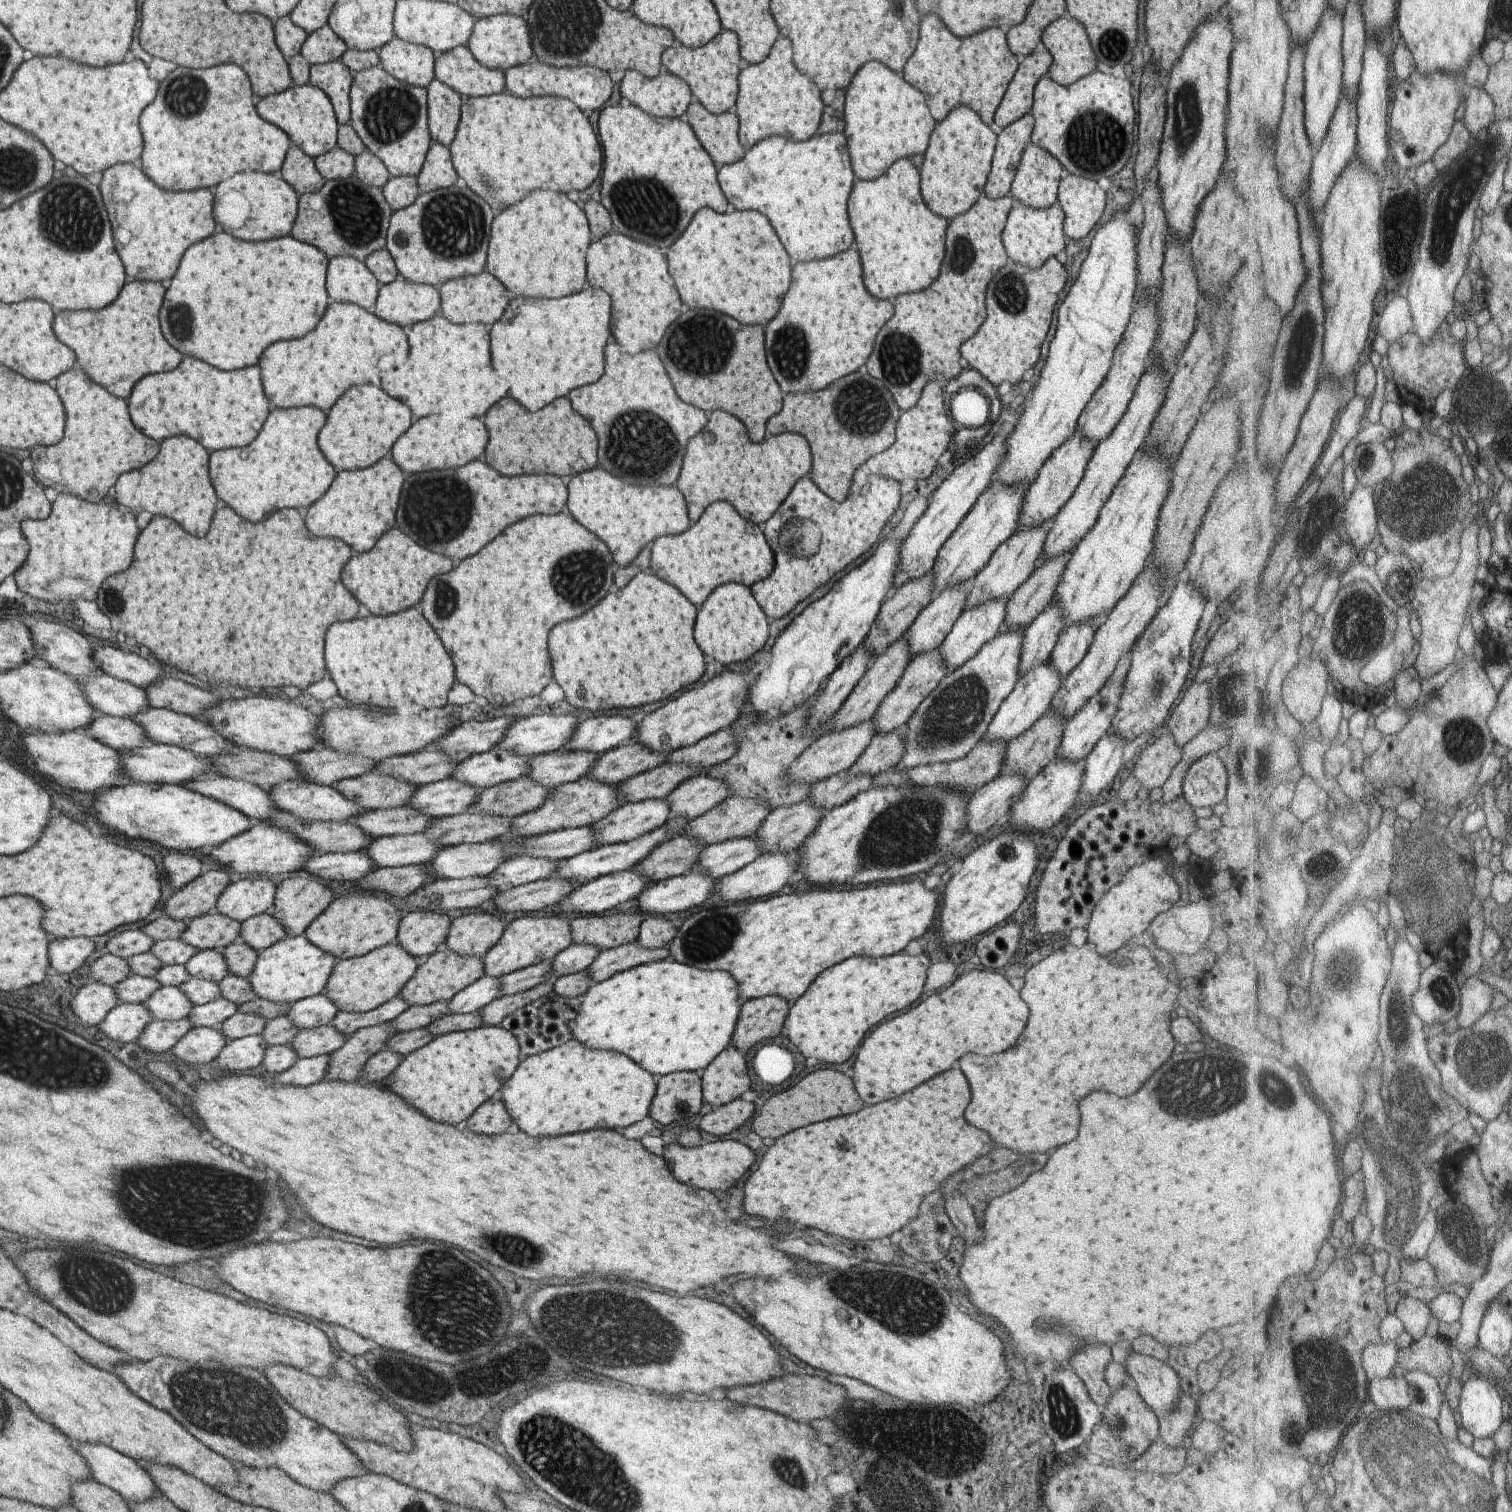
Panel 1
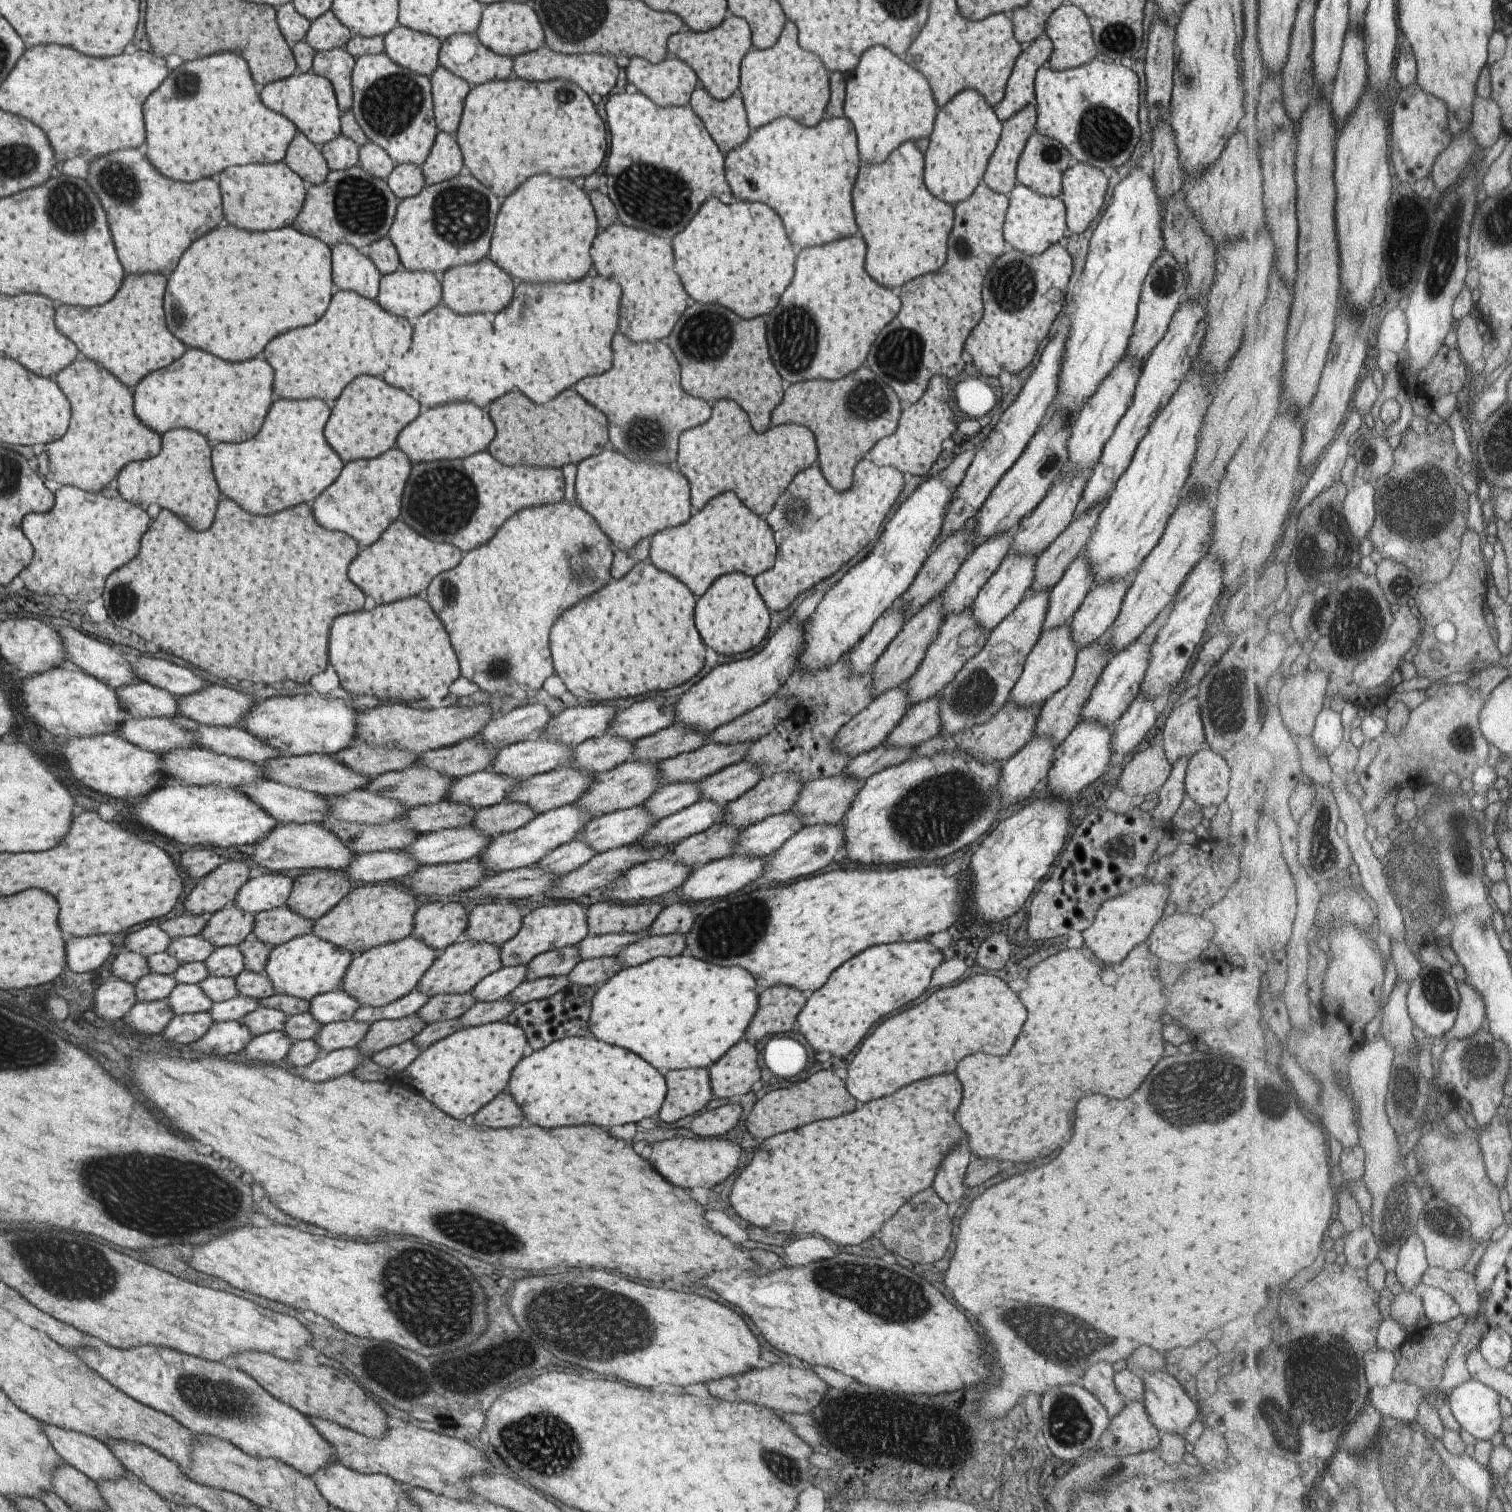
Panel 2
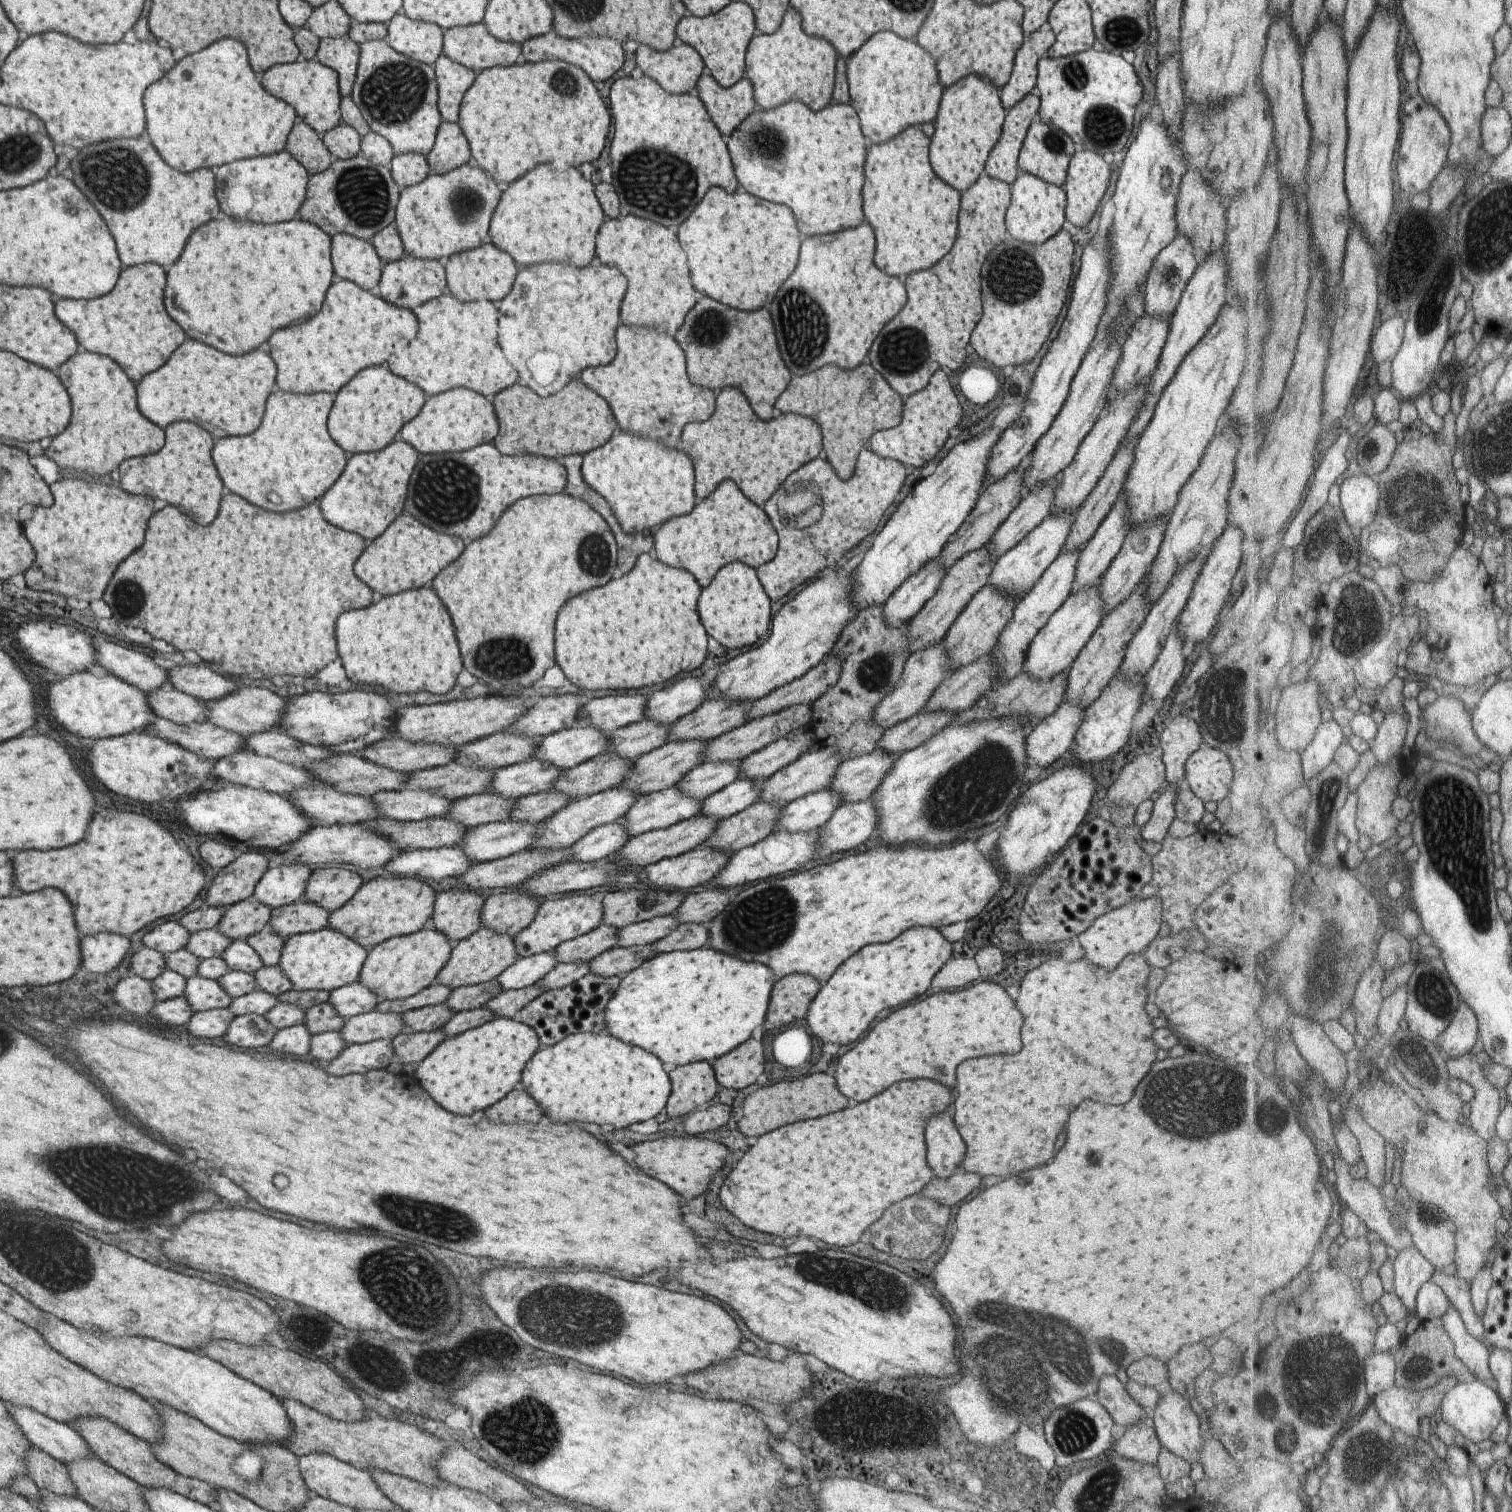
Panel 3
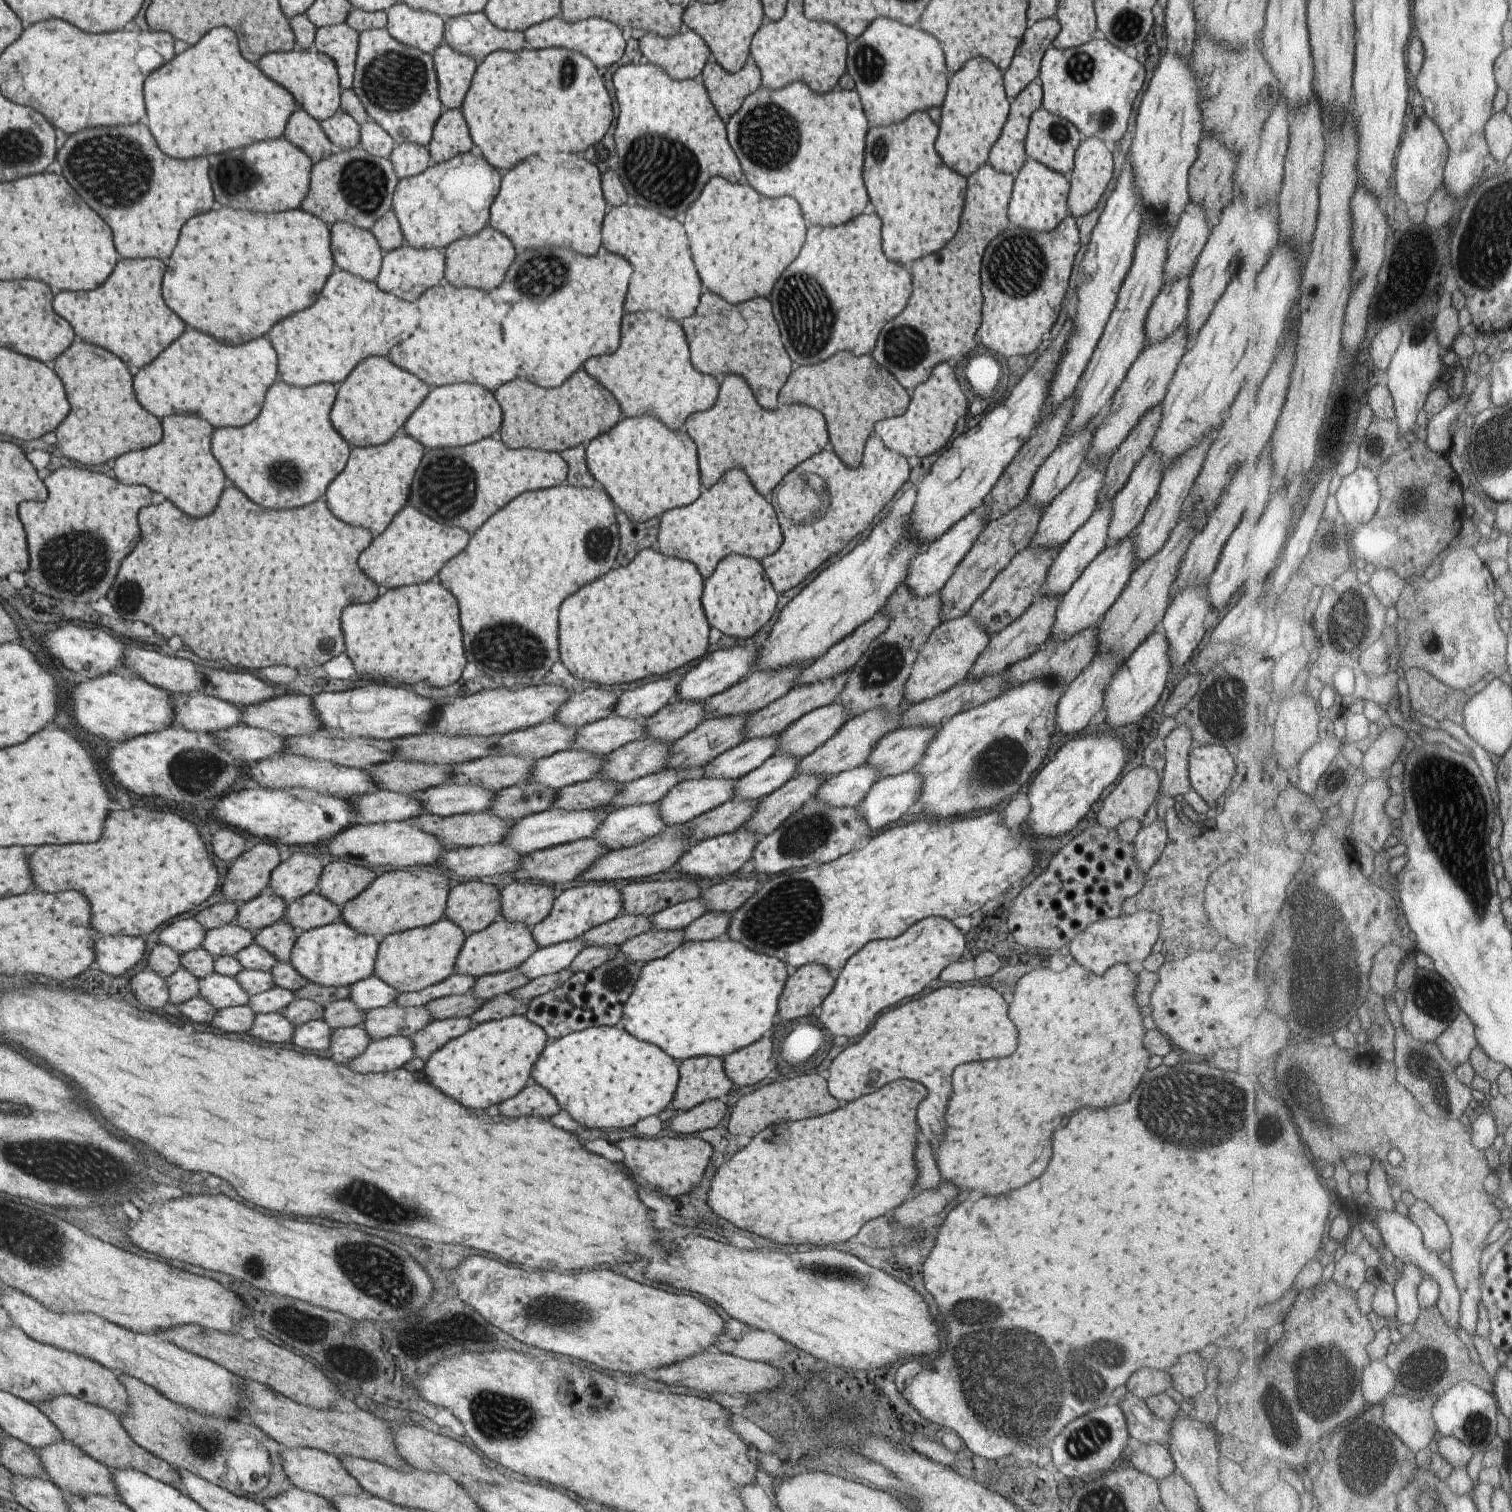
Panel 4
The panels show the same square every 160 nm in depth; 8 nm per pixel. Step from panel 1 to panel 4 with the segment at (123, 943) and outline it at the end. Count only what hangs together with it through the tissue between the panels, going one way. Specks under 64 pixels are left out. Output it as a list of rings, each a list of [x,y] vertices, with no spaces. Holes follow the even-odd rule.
[[[193,918],[173,920],[157,932],[156,942],[180,955],[185,951],[199,948],[205,931]]]

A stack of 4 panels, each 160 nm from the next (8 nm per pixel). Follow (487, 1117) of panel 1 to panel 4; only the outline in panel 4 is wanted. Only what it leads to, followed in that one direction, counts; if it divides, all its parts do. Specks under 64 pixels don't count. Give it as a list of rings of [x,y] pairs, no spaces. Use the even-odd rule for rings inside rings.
[[[528,1082],[515,1096],[502,1100],[497,1110],[503,1117],[519,1118],[531,1115],[549,1119],[560,1108],[550,1092],[535,1082]]]

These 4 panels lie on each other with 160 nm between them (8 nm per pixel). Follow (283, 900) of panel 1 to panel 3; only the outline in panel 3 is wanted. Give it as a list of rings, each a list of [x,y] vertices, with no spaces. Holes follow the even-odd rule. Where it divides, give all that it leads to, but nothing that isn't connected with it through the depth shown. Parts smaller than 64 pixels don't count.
[[[316,868],[302,894],[302,900],[313,903],[327,912],[346,904],[362,886],[361,878],[345,868]]]

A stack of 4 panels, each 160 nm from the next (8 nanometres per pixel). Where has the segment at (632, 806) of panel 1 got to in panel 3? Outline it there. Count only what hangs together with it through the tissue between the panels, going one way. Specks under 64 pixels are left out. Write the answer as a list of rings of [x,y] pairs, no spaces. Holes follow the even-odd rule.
[[[740,761],[726,763],[703,763],[689,769],[675,784],[680,793],[702,801],[705,797],[721,790],[738,776]]]

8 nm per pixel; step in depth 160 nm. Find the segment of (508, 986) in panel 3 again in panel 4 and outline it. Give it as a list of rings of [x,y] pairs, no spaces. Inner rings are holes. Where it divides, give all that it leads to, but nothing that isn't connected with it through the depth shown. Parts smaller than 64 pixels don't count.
[[[578,938],[543,948],[538,947],[527,960],[518,966],[518,969],[526,975],[529,981],[540,976],[553,975],[567,968],[582,948],[584,946]]]

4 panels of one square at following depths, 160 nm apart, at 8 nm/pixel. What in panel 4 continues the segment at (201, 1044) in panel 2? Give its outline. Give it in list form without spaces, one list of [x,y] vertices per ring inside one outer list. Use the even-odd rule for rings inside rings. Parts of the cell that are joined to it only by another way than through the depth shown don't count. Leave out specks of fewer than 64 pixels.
[[[257,1013],[254,1016],[253,1025],[246,1032],[255,1040],[261,1042],[275,1042],[275,1044],[283,1044],[290,1042],[290,1038],[294,1034],[294,1026],[290,1020],[287,1020],[279,1013]]]

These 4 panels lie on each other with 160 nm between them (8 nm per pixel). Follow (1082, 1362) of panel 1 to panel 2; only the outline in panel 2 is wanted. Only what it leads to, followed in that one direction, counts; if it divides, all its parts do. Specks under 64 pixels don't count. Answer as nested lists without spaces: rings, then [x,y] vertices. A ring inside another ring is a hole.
[[[1096,1362],[1094,1365],[1088,1366],[1079,1378],[1079,1384],[1103,1405],[1109,1418],[1121,1410],[1125,1401],[1115,1390],[1112,1381],[1113,1373],[1110,1363]]]

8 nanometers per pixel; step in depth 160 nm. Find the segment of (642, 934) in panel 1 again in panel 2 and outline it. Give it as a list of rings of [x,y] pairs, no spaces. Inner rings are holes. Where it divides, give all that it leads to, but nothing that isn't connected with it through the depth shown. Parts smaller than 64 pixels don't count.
[[[676,903],[664,906],[648,926],[649,936],[663,936],[677,933],[684,935],[692,925],[695,907],[692,904]]]

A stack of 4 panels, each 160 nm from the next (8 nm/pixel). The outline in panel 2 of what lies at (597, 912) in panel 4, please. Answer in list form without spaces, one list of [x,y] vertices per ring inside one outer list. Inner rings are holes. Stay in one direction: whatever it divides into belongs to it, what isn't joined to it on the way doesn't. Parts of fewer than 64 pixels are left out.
[[[558,902],[548,906],[539,906],[521,919],[517,934],[499,947],[500,966],[525,966],[534,956],[551,949],[574,946],[587,934],[585,911],[579,904]]]

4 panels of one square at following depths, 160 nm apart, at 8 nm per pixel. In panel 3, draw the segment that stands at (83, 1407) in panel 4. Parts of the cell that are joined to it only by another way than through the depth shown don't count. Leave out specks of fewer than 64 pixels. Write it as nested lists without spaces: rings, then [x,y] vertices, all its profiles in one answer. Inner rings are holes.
[[[81,1418],[79,1421],[73,1422],[73,1428],[83,1437],[83,1440],[90,1446],[91,1452],[95,1458],[101,1462],[107,1463],[114,1467],[121,1474],[126,1475],[128,1479],[135,1481],[139,1485],[147,1489],[169,1489],[187,1498],[194,1499],[198,1503],[213,1508],[218,1511],[216,1503],[217,1488],[197,1479],[180,1475],[178,1472],[171,1470],[164,1463],[160,1463],[157,1456],[153,1453],[150,1443],[132,1435],[131,1433],[118,1427],[115,1423],[109,1422],[107,1419],[98,1418]]]

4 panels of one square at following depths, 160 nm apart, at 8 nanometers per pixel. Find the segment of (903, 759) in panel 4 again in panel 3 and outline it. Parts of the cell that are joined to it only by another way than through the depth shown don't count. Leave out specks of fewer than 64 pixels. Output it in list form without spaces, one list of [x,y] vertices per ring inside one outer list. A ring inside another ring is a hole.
[[[875,748],[871,753],[847,759],[836,768],[827,788],[838,793],[841,805],[869,799],[895,758]]]

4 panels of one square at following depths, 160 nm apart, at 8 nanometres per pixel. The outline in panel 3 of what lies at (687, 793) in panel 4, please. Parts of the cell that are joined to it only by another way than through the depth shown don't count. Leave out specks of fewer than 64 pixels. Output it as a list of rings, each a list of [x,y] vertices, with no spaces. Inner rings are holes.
[[[674,786],[656,793],[637,796],[636,801],[617,819],[631,837],[659,830],[695,817],[700,802],[680,793]]]

